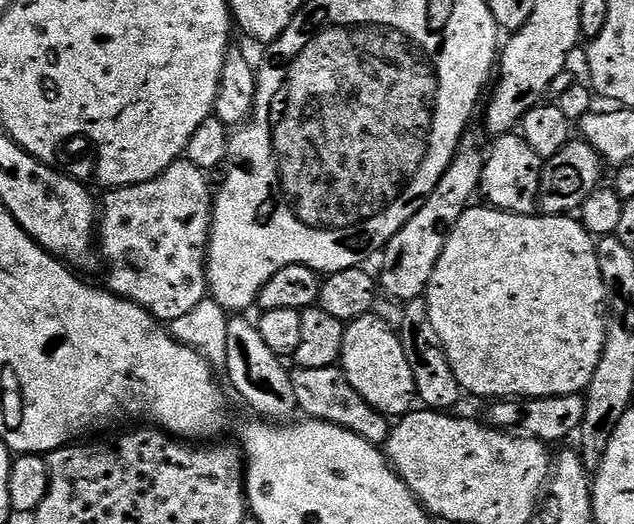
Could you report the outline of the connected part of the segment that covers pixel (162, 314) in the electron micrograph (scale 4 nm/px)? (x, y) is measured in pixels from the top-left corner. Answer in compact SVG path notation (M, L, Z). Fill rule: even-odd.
M180 160L148 182L108 189L104 193L107 195L101 198L97 246L100 251L103 249L103 258L107 261L106 289L137 303L164 324L192 311L209 294L206 260L207 237L211 235L213 186L207 183L207 178L204 171Z

